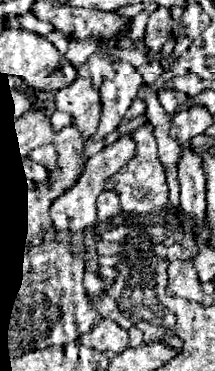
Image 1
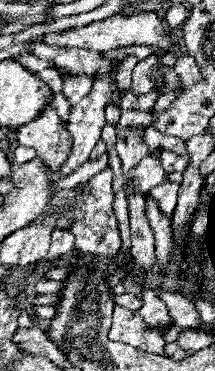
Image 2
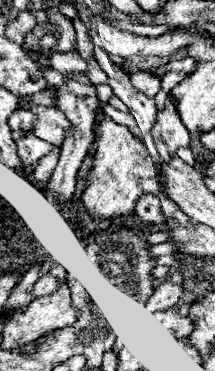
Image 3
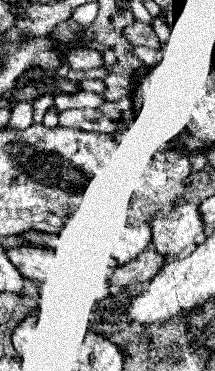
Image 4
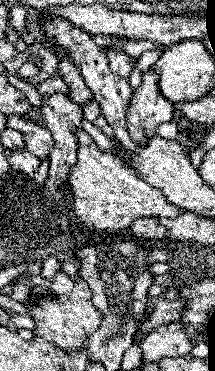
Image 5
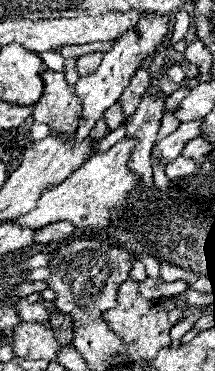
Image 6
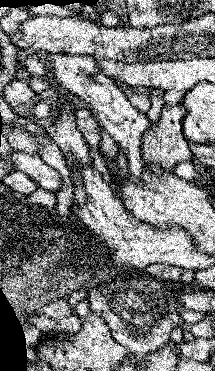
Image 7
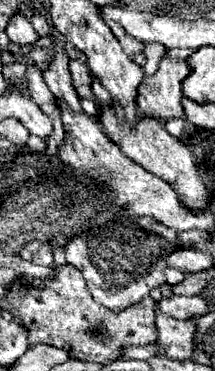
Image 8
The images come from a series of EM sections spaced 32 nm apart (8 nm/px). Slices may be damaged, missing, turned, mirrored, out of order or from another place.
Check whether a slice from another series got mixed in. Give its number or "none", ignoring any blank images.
4

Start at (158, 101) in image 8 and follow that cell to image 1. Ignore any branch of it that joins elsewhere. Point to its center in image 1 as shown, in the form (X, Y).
(81, 100)

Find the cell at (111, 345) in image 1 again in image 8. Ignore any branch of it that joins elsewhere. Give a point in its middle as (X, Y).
(174, 336)

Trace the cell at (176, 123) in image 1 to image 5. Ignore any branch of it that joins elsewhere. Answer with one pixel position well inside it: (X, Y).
(37, 140)

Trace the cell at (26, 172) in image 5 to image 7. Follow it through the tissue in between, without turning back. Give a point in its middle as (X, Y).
(41, 199)

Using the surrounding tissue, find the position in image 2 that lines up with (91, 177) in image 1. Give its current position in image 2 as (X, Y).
(49, 213)

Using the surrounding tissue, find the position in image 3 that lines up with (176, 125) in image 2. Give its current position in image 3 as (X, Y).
(27, 81)

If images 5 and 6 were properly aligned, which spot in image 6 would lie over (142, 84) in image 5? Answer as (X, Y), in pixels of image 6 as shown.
(62, 85)

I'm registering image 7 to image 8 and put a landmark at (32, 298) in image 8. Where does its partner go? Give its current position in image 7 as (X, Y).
(58, 352)

